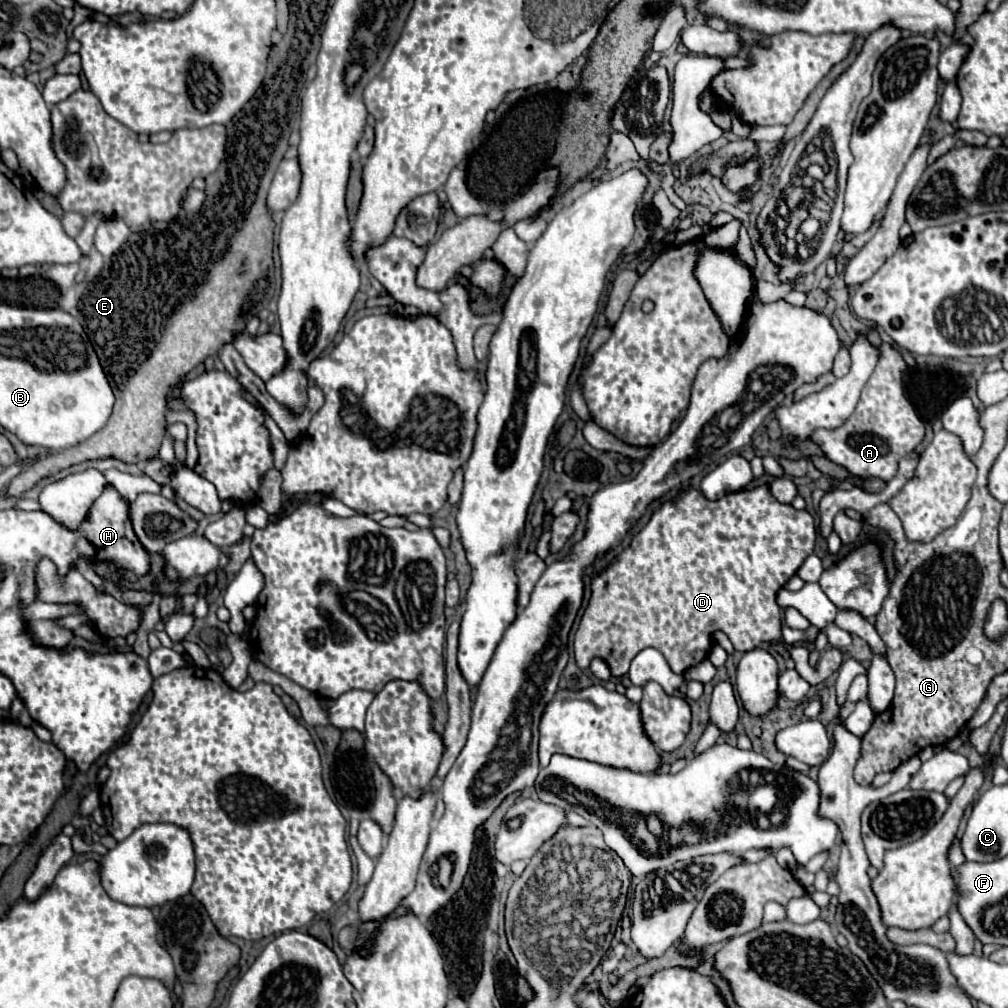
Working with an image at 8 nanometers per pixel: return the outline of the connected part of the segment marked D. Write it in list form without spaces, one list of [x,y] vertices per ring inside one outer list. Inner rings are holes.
[[[758,485],[758,487],[752,487],[752,489],[730,493],[730,495],[722,497],[722,499],[718,499],[718,501],[708,501],[700,491],[696,491],[692,487],[682,491],[676,499],[672,499],[670,503],[664,503],[658,511],[654,511],[654,515],[650,517],[646,527],[638,535],[634,535],[630,547],[624,549],[622,555],[618,555],[618,559],[608,569],[604,569],[600,575],[594,577],[594,581],[592,581],[592,597],[590,597],[590,603],[588,603],[586,611],[584,611],[584,615],[582,615],[582,621],[580,621],[580,627],[576,631],[576,639],[574,639],[576,665],[580,669],[588,669],[590,661],[594,657],[600,657],[600,659],[604,659],[608,663],[612,675],[620,677],[620,675],[628,673],[630,661],[642,649],[654,647],[666,657],[670,669],[680,675],[680,673],[688,671],[692,665],[706,659],[706,655],[708,655],[708,651],[712,647],[712,633],[718,631],[718,629],[728,635],[728,639],[732,641],[736,651],[750,651],[750,649],[758,647],[764,641],[780,641],[782,639],[782,635],[780,635],[782,613],[780,613],[780,607],[776,605],[776,593],[798,571],[798,567],[804,563],[804,559],[814,551],[814,541],[816,541],[816,525],[814,525],[812,515],[806,509],[798,511],[792,505],[778,503],[770,495],[768,485]]]

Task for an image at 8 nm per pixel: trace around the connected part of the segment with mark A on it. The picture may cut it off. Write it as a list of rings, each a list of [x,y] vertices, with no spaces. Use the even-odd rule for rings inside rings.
[[[882,345],[882,357],[862,389],[862,397],[854,415],[834,431],[820,429],[812,435],[812,441],[822,447],[824,455],[830,461],[842,465],[856,477],[892,479],[898,471],[898,461],[902,459],[902,455],[914,451],[924,439],[924,423],[904,395],[904,369],[906,363],[900,353],[890,345]]]

